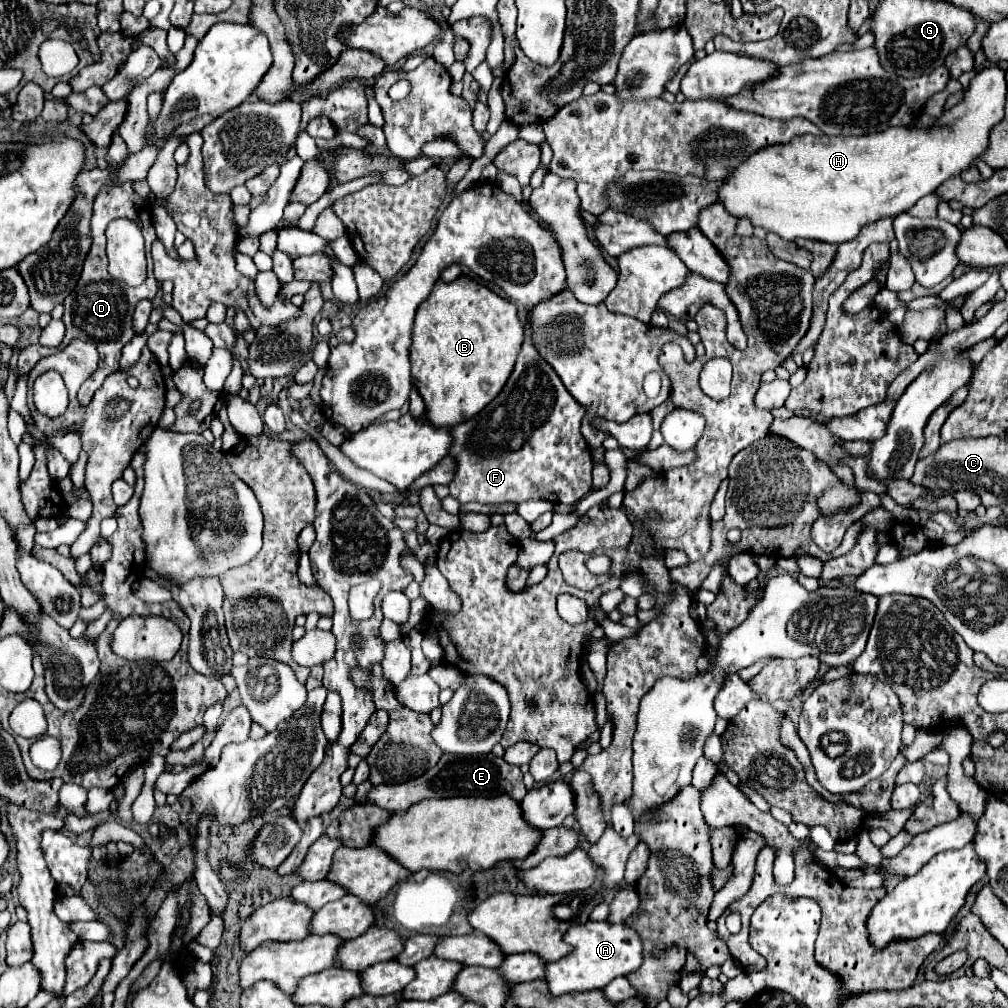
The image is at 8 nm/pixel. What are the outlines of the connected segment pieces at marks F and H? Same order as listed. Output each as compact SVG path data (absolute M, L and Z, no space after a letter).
M528 329L514 371L502 393L474 419L450 429L450 455L456 459L456 475L448 485L452 497L460 503L476 501L482 505L520 503L528 499L574 505L592 491L592 455L580 433L584 407L574 401L564 383L558 379L560 377L552 373L552 367L538 353L532 341L532 331Z
M996 65L986 67L972 79L964 101L942 113L938 127L932 127L930 131L918 131L916 127L890 127L882 133L862 137L796 135L790 143L768 145L744 159L720 185L718 201L732 217L748 219L754 227L776 233L784 241L804 237L840 245L854 239L866 223L904 213L920 197L932 193L944 179L960 175L962 169L976 163L978 155L986 149L990 127L1002 119L1004 101L1004 71Z

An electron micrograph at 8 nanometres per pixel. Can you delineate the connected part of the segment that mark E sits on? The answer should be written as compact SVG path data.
M446 753L436 763L436 767L432 767L424 775L398 785L372 787L366 799L386 811L398 813L398 811L406 811L406 807L422 799L432 799L432 797L498 797L498 795L508 795L518 801L526 795L526 787L522 783L522 771L518 767L510 767L510 763L506 763L502 757L494 757L492 753L470 755L470 757Z

